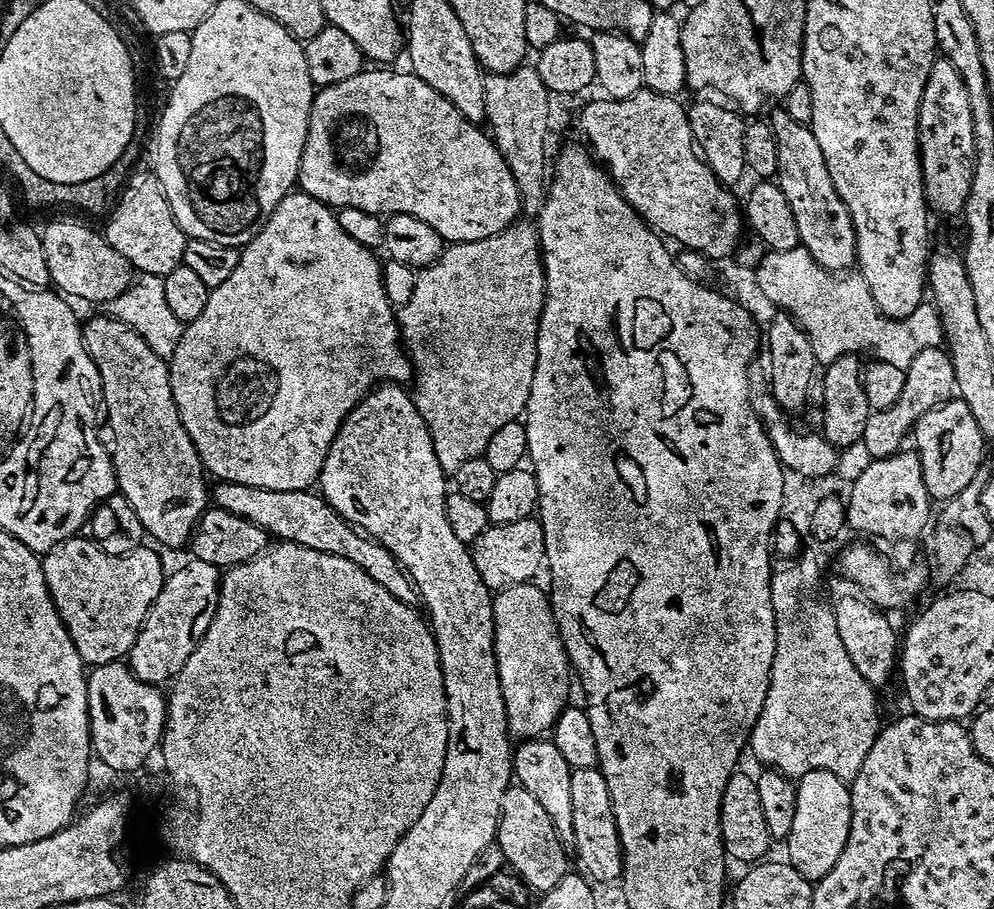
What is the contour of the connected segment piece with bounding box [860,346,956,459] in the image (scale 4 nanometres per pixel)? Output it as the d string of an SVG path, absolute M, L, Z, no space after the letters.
M940 346L924 347L908 363L904 371L905 385L894 402L884 412L869 413L866 427L863 430L861 447L865 448L871 459L897 455L903 447L902 442L908 433L915 427L922 414L936 408L951 399L955 393L955 374L949 353Z

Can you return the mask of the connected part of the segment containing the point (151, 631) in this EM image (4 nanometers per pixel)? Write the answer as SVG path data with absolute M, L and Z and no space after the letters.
M195 558L189 561L185 568L176 568L173 572L171 569L165 575L162 590L158 598L154 598L138 630L138 638L127 654L128 667L148 684L164 686L176 679L186 658L194 654L198 642L206 630L210 630L210 622L220 605L221 569Z

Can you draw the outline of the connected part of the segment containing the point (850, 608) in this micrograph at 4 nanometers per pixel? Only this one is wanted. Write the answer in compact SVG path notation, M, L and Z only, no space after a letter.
M844 592L837 600L831 601L832 613L838 626L838 638L842 638L842 646L846 646L850 662L858 666L858 674L862 674L862 678L866 678L873 689L880 690L898 668L898 632L896 636L891 622L884 617L887 615L881 609L863 595L852 592Z

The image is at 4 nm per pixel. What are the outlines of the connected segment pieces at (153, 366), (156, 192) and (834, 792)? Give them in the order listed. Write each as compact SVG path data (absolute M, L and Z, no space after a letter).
M101 314L96 316L92 321L85 323L82 328L84 334L84 349L88 351L93 362L98 366L100 371L100 392L102 393L102 404L108 407L108 420L112 423L112 440L116 443L116 449L111 449L112 467L116 470L116 487L119 495L124 495L128 499L128 504L132 507L134 515L140 519L140 524L157 540L157 545L165 544L168 548L180 548L189 543L193 532L196 530L196 523L200 521L200 516L204 513L205 508L210 504L210 480L206 475L206 469L202 458L198 454L198 450L194 446L194 442L190 438L190 434L186 432L186 426L182 426L182 418L178 414L178 406L174 402L174 394L170 386L170 378L168 377L168 364L165 357L154 354L154 350L150 350L148 343L143 340L134 330L130 330L130 326L126 326L120 320L116 320L113 316Z
M147 171L134 173L125 184L123 181L115 201L116 209L107 213L108 225L102 228L102 235L114 250L118 250L118 254L122 254L122 258L132 263L137 273L162 278L184 263L186 237L170 210L170 202L155 171Z
M810 770L796 780L798 806L794 809L794 826L788 835L787 863L796 867L810 881L821 880L838 862L850 834L852 794L849 785L830 770Z

